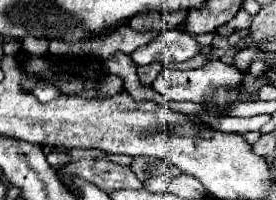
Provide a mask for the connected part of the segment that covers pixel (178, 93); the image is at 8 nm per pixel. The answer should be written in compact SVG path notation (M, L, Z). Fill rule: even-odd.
M212 60L196 70L182 72L166 68L154 82L154 88L170 100L204 102L218 86L238 86L240 80L242 72L238 68L222 64L220 60Z

